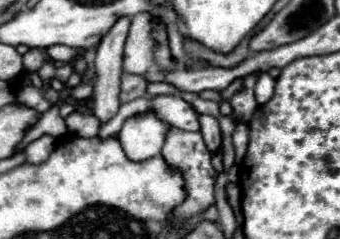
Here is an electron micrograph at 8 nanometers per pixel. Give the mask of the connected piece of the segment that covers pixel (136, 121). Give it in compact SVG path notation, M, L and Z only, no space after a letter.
M149 110L127 118L119 132L119 140L129 160L141 162L161 154L169 128L171 126L167 122L163 122L153 110Z

